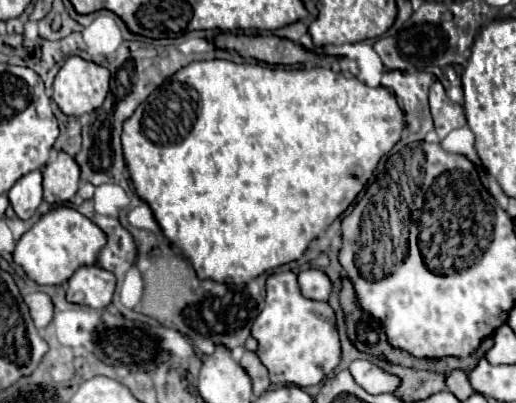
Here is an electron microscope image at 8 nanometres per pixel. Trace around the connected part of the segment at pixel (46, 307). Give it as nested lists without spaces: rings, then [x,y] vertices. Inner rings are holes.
[[[31,293],[31,295],[25,295],[25,303],[29,305],[29,311],[31,311],[31,317],[33,317],[37,329],[43,329],[51,323],[51,319],[53,319],[53,301],[51,301],[49,295]]]

